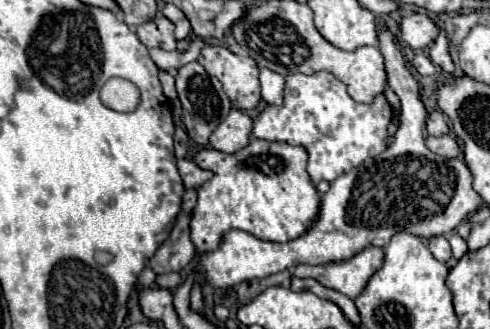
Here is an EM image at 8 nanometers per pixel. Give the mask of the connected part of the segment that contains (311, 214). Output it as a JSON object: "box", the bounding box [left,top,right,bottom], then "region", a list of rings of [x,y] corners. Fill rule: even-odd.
{"box":[190,138,320,254],"region":[[[254,138],[254,142],[238,154],[204,148],[194,154],[194,162],[214,172],[214,176],[198,188],[198,204],[190,222],[192,242],[200,254],[216,250],[224,234],[234,228],[246,230],[262,240],[288,242],[304,236],[318,218],[320,196],[306,172],[308,152],[302,146]]]}

